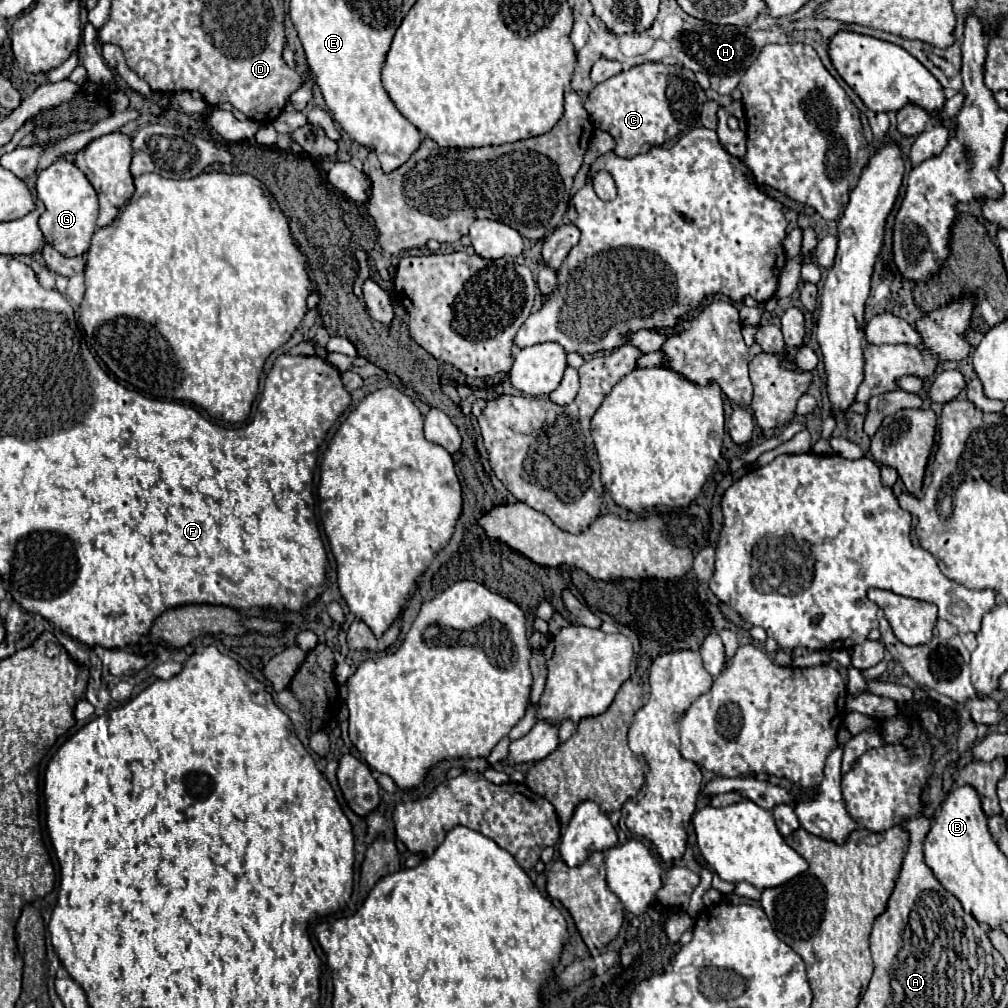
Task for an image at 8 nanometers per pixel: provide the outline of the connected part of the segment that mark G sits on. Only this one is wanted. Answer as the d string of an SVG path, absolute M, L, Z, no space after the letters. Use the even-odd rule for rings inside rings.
M58 157L50 167L38 173L36 191L38 199L46 205L46 213L40 217L40 229L46 241L66 257L84 255L84 251L90 247L90 239L96 231L98 219L96 191L86 179L86 175L72 161Z

